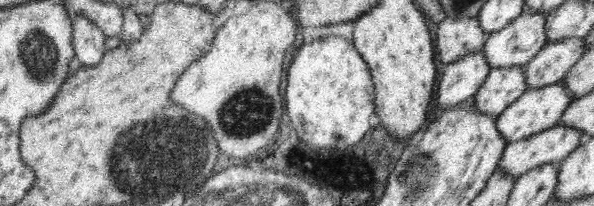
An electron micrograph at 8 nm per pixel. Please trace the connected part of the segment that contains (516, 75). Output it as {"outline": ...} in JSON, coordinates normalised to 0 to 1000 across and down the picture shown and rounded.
{"outline":[[[833,325],[818,364],[796,476],[796,534],[822,568],[837,568],[889,427],[882,398],[882,330]]]}

